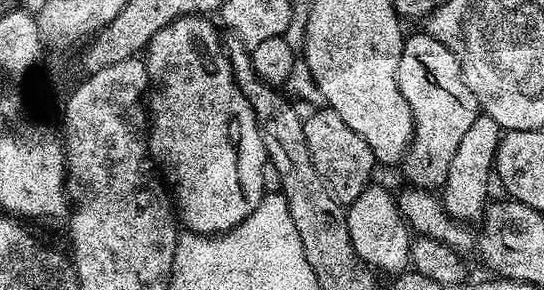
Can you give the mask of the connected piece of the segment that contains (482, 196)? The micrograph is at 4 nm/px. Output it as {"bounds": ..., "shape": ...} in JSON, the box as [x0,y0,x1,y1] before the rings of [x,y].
{"bounds":[441,113,501,223],"shape":[[[479,113],[473,120],[473,125],[465,131],[465,137],[449,163],[449,176],[441,187],[441,205],[449,219],[456,218],[459,222],[478,223],[484,217],[489,205],[487,189],[493,186],[493,171],[495,169],[495,153],[499,147],[501,131],[493,116]]]}

